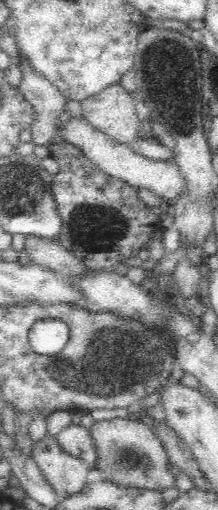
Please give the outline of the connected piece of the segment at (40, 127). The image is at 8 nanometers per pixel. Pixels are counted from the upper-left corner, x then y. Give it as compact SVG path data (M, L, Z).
M27 63L21 70L22 80L18 88L33 108L31 142L47 144L57 134L59 115L67 110L68 99L51 82L31 71Z

